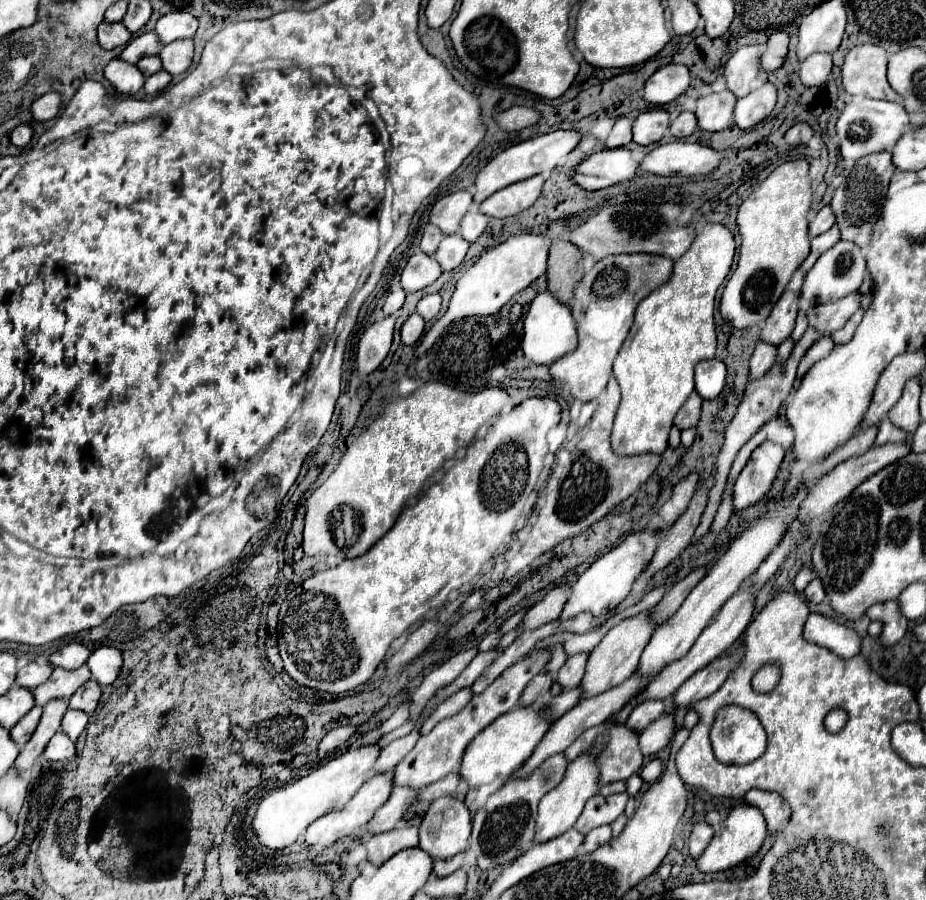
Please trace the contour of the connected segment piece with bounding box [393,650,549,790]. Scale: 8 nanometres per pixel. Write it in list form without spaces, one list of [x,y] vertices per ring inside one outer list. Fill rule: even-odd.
[[[549,650],[541,652],[541,654],[529,652],[523,660],[519,660],[517,664],[507,668],[507,672],[503,672],[493,684],[489,684],[485,692],[481,692],[479,696],[473,696],[461,712],[457,712],[451,718],[441,720],[427,736],[421,736],[419,742],[415,744],[415,748],[395,766],[393,782],[397,786],[409,786],[413,790],[421,790],[421,788],[445,778],[449,772],[457,772],[467,744],[483,728],[487,728],[495,718],[499,718],[501,714],[509,712],[511,708],[515,708],[519,704],[519,696],[521,696],[523,688],[535,674],[539,674],[543,670],[547,660],[549,660]]]

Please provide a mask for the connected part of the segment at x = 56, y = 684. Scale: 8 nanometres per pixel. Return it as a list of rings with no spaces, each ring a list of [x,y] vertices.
[[[85,666],[71,672],[63,672],[63,668],[55,668],[47,684],[41,684],[39,688],[33,690],[35,706],[45,706],[53,698],[69,700],[77,692],[77,688],[83,686],[87,680],[91,680],[91,672]]]

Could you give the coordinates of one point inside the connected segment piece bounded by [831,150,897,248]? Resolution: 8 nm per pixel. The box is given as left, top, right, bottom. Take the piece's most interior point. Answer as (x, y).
(857, 204)

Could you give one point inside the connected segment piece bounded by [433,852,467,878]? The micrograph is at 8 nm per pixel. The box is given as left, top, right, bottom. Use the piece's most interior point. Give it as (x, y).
(440, 870)

